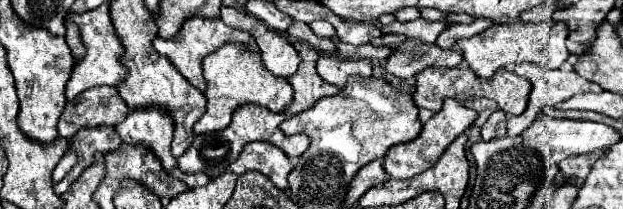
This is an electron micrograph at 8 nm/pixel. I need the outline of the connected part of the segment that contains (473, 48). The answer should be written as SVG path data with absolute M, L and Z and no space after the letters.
M545 20L537 24L509 22L509 24L493 24L481 34L459 40L457 50L463 52L465 62L479 78L491 78L493 72L501 68L493 64L505 64L507 70L513 70L515 64L519 62L533 62L547 68L559 68L569 58L565 40L567 40L567 28L563 22L555 22L555 20Z

